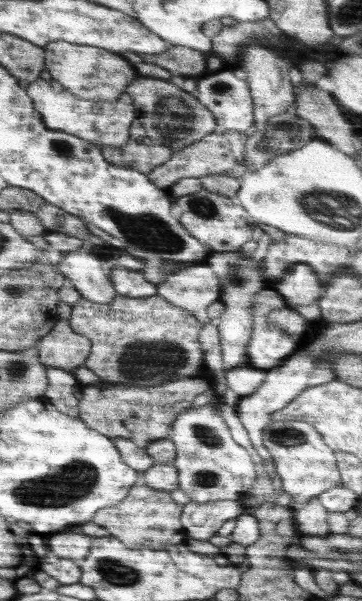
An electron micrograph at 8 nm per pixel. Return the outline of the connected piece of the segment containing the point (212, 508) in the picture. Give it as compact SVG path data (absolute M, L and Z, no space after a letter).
M236 500L215 502L190 501L182 507L180 523L187 536L207 541L229 519L236 519L241 513Z

